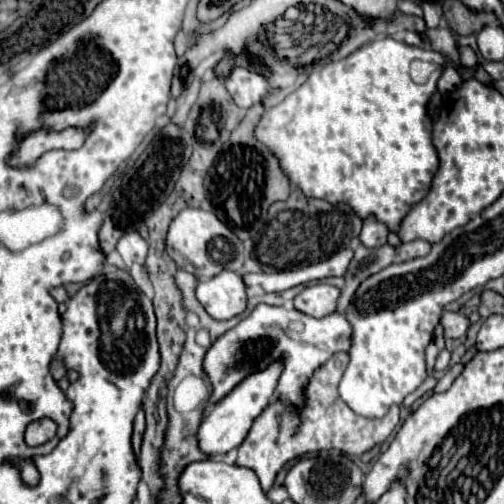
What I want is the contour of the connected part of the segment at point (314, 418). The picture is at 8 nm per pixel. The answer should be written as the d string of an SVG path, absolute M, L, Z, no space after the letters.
M338 352L334 354L316 374L312 376L312 382L306 388L306 406L296 414L294 410L288 410L280 400L272 402L252 424L246 440L238 446L238 458L236 466L244 466L256 472L260 478L262 490L268 494L274 486L276 474L282 470L282 466L306 452L318 452L318 450L342 450L352 456L362 456L376 444L382 444L398 426L400 412L398 406L392 406L392 410L378 420L360 418L360 414L354 414L348 404L338 394L338 382L348 366L348 354Z

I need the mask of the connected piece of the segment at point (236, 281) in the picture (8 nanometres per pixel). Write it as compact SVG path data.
M222 270L196 286L196 298L216 320L230 320L246 310L246 286L240 274Z

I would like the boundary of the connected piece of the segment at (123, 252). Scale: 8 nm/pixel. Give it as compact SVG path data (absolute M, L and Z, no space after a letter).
M128 232L118 240L116 250L120 252L120 256L122 256L126 266L130 266L134 262L136 264L144 264L146 262L146 254L148 254L148 244L138 232Z

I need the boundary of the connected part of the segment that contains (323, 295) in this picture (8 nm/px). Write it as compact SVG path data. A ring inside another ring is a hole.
M314 284L304 288L296 298L294 298L294 308L314 316L314 318L322 318L328 316L336 310L336 302L338 302L340 290L328 284Z

